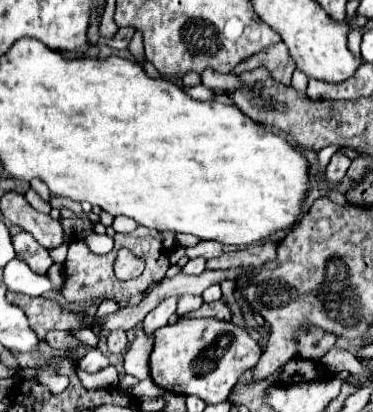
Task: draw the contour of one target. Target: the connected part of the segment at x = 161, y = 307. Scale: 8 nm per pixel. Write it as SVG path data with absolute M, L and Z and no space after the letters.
M176 296L162 300L162 302L160 302L152 312L148 312L146 318L142 320L144 334L146 334L150 340L154 340L154 332L156 332L158 328L166 326L166 324L168 324L168 318L170 318L172 314L176 314L176 300L178 300Z

